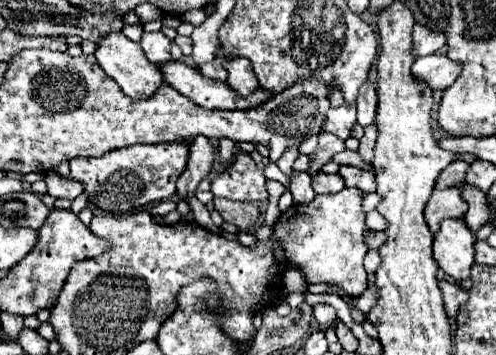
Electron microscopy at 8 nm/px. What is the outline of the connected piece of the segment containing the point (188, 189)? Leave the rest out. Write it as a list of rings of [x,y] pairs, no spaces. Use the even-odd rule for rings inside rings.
[[[196,136],[190,146],[188,166],[176,182],[180,200],[188,200],[190,194],[196,194],[196,188],[202,182],[202,178],[210,174],[212,162],[214,162],[214,148],[210,140],[206,136]]]

